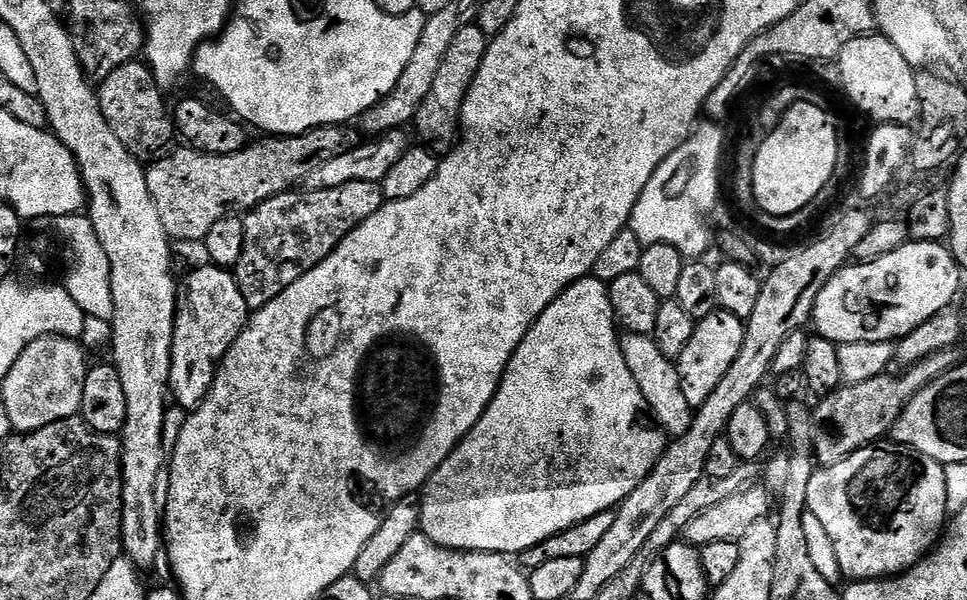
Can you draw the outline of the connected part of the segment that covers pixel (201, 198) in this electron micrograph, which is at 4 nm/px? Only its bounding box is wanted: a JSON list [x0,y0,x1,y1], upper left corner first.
[146,124,350,242]

